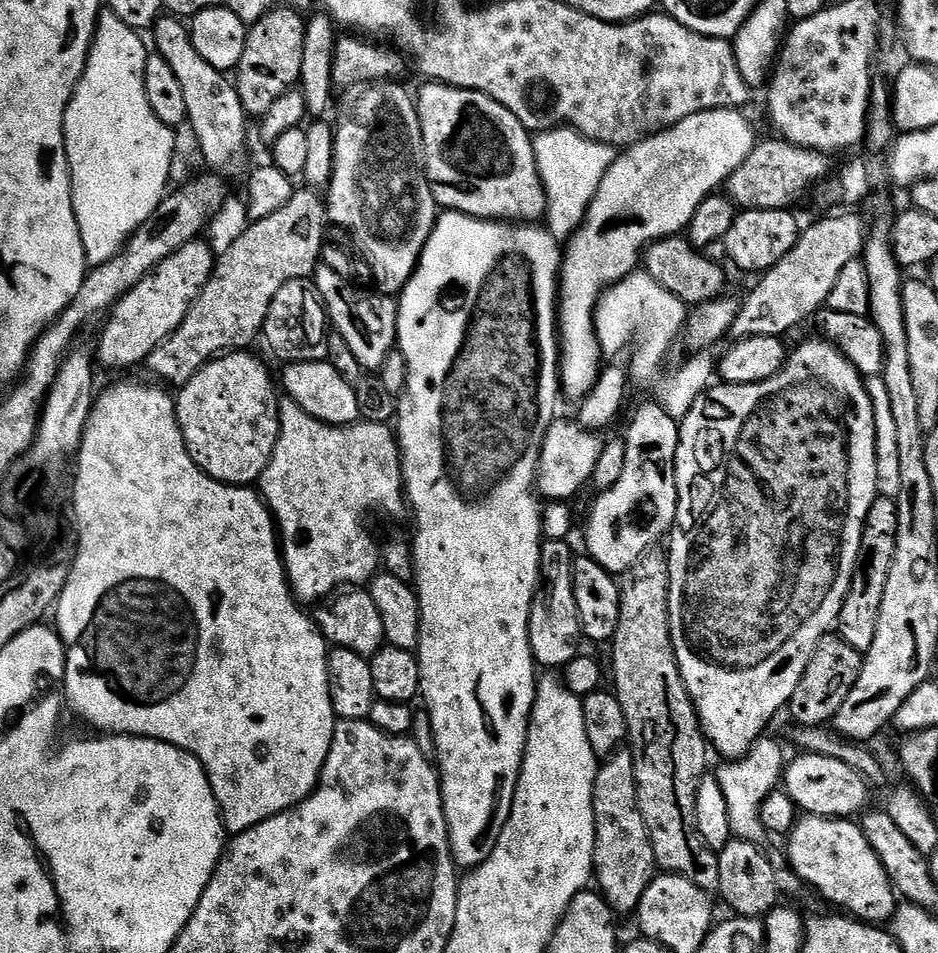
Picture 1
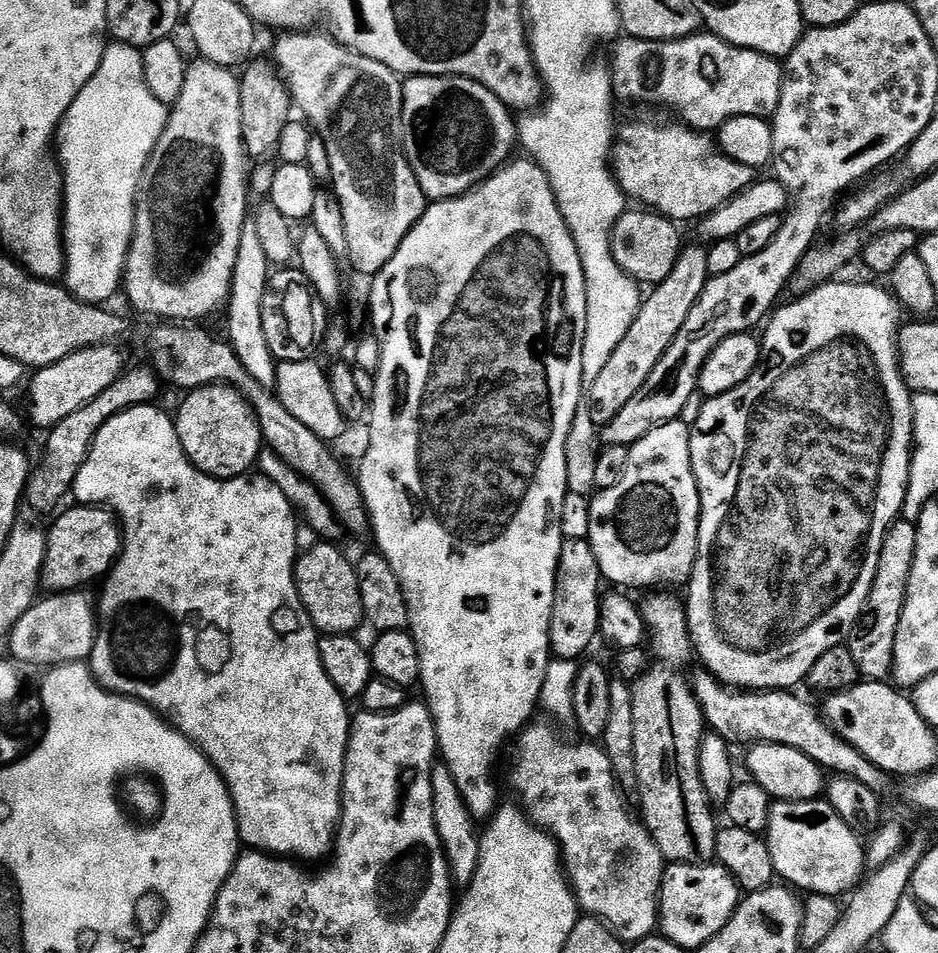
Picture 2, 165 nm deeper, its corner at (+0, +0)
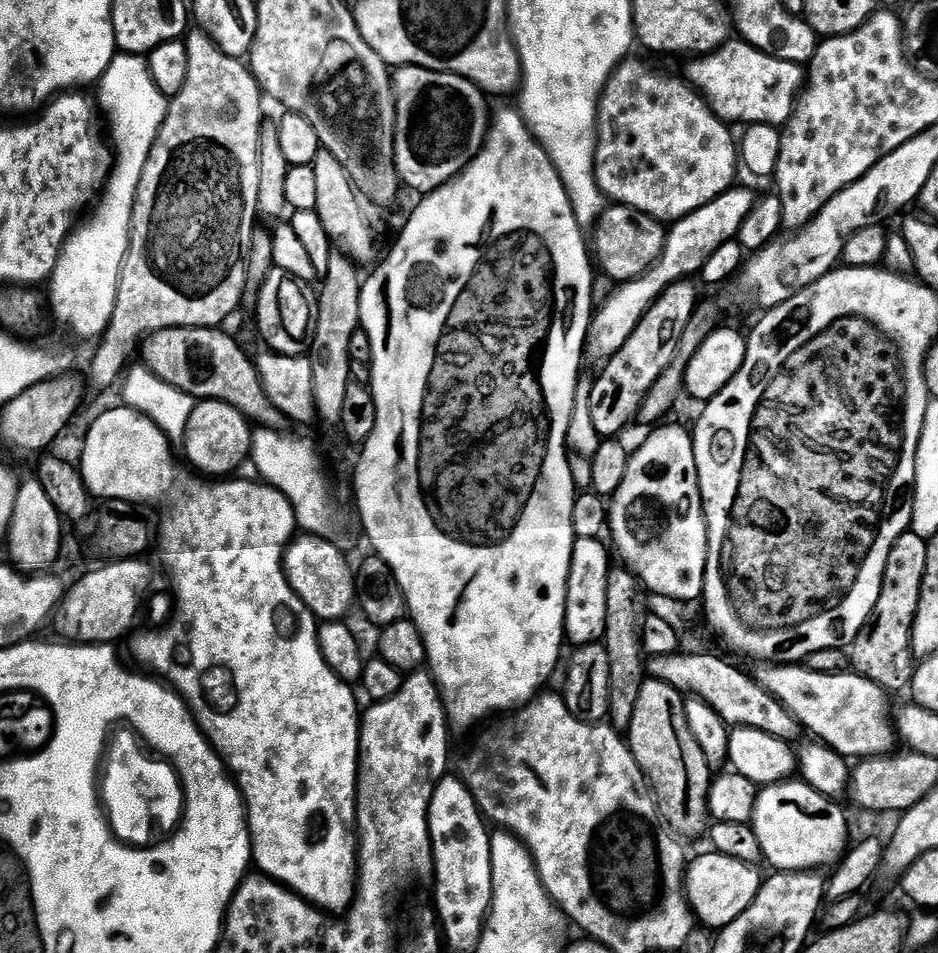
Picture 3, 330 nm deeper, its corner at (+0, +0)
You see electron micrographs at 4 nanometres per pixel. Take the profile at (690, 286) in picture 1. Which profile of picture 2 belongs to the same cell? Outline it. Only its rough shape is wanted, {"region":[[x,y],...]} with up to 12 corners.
{"region":[[626,210],[612,228],[614,262],[641,286],[678,262],[677,221]]}

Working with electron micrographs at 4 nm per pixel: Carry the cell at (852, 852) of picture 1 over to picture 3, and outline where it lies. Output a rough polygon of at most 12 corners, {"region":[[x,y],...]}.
{"region":[[799,778],[761,787],[750,823],[782,872],[839,861],[835,799]]}

